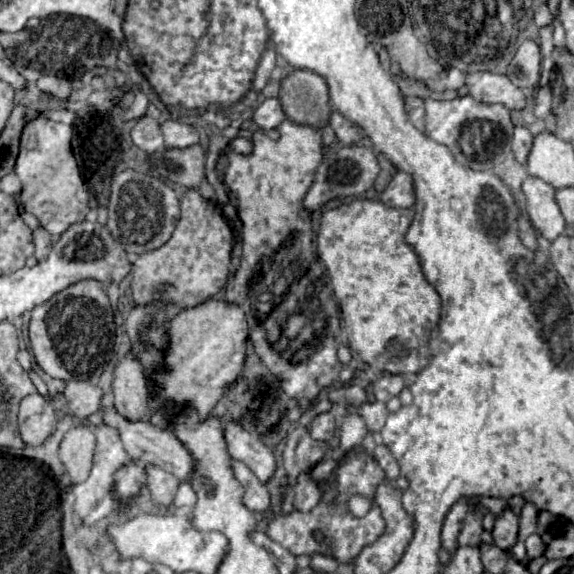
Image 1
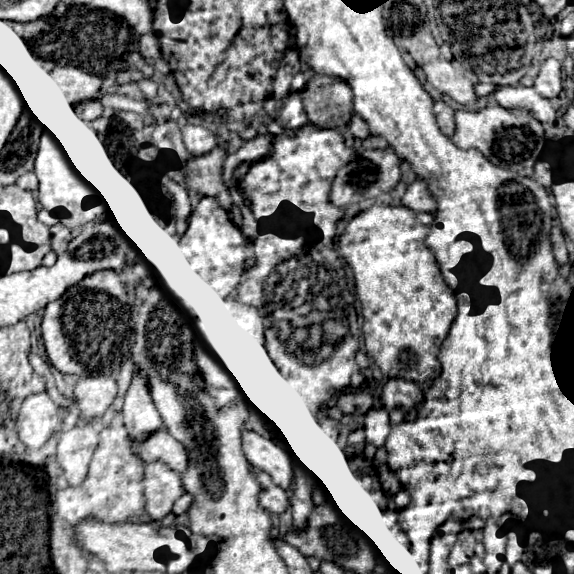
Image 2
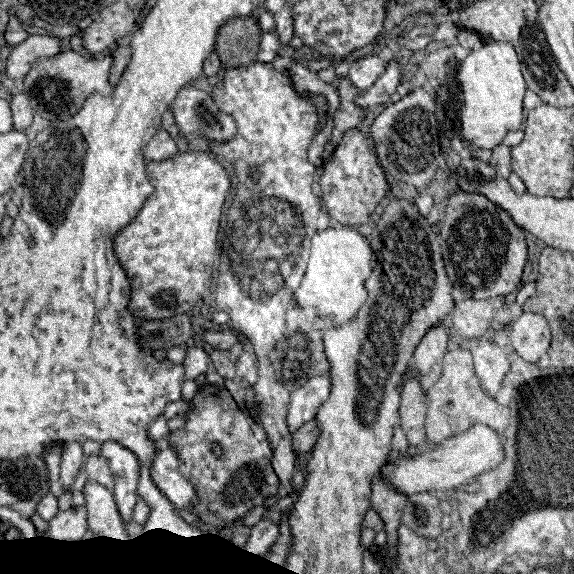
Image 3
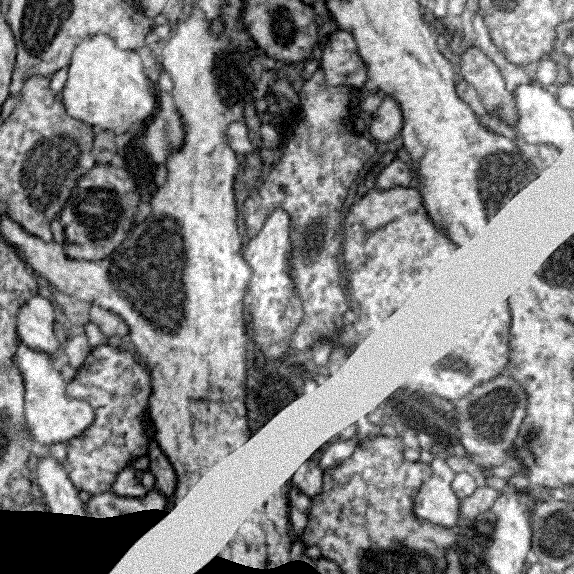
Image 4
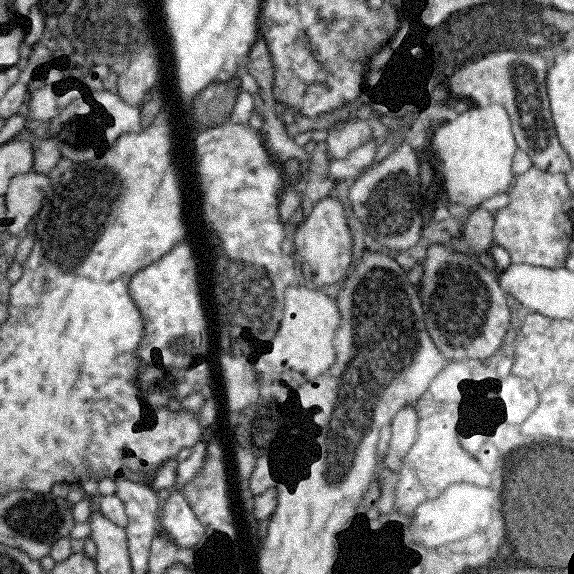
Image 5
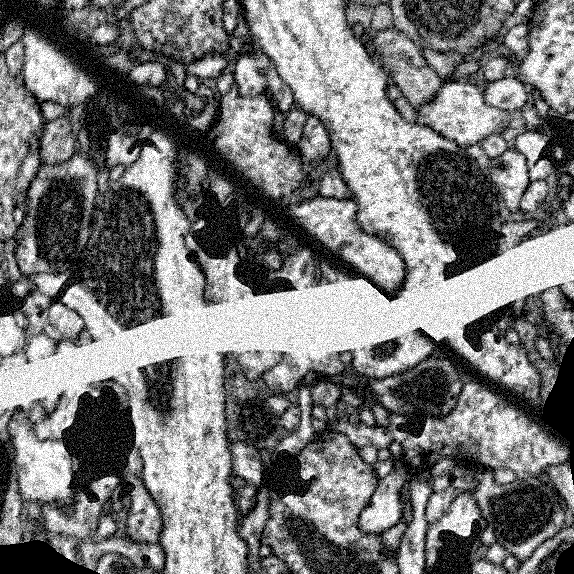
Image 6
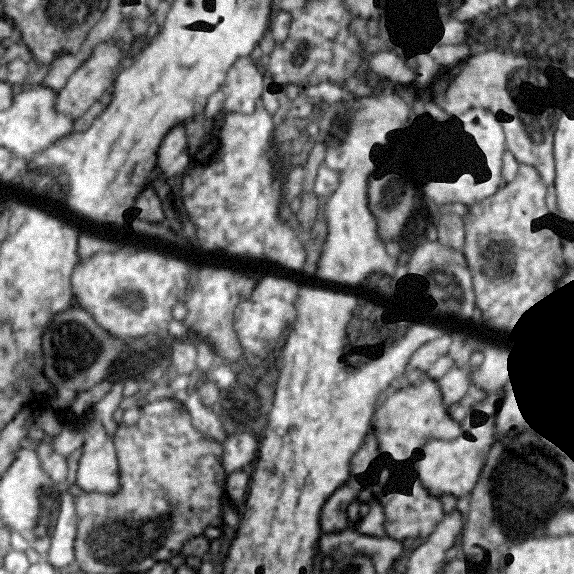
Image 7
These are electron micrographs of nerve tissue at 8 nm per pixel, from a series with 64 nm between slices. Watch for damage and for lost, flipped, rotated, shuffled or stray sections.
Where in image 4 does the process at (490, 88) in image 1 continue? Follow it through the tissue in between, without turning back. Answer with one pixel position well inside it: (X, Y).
(572, 98)

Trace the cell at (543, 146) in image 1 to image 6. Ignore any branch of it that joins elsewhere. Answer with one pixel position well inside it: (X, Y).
(532, 144)

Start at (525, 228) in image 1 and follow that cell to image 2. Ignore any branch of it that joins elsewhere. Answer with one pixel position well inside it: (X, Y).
(560, 252)

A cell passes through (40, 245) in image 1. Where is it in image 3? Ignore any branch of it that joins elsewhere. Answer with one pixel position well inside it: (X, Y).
(501, 156)

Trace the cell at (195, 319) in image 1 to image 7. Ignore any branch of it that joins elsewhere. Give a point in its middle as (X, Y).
(258, 323)

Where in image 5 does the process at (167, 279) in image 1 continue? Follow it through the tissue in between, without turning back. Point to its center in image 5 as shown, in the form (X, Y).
(324, 242)

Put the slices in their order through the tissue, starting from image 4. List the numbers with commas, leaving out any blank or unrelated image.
4, 7, 6, 5, 3, 2, 1

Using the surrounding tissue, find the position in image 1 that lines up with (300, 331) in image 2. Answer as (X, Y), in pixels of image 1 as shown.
(285, 331)

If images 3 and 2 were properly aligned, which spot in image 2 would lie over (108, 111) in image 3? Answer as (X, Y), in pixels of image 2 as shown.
(466, 165)

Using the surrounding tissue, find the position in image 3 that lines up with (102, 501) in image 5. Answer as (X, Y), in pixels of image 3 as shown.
(87, 460)

